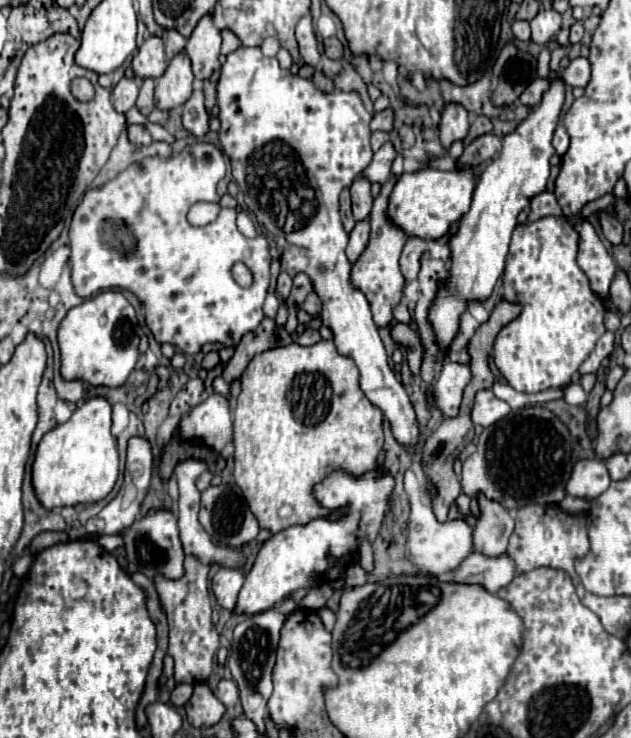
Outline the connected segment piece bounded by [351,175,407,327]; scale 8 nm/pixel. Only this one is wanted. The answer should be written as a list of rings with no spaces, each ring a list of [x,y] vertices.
[[[391,175],[389,181],[381,187],[379,195],[375,197],[373,209],[371,209],[368,218],[371,239],[369,239],[367,249],[361,253],[361,257],[355,261],[355,265],[351,269],[351,283],[355,289],[359,289],[367,297],[367,301],[371,305],[373,321],[377,327],[391,327],[393,325],[393,321],[395,321],[393,309],[401,303],[403,287],[405,287],[405,277],[399,267],[399,257],[401,257],[401,249],[407,241],[407,233],[387,219],[387,203],[389,203],[389,195],[391,195],[395,183],[397,183],[397,175]]]

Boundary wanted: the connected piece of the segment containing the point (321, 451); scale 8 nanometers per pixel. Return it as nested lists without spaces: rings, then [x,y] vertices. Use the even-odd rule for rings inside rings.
[[[319,341],[311,347],[291,343],[287,347],[259,353],[243,371],[241,385],[243,389],[233,411],[233,475],[261,529],[277,533],[289,525],[307,523],[317,515],[325,515],[327,511],[317,505],[311,489],[333,469],[359,475],[375,467],[377,455],[383,447],[383,415],[359,389],[359,371],[355,369],[355,363],[339,355],[333,341]],[[285,505],[291,507],[291,517],[279,515],[279,509]]]

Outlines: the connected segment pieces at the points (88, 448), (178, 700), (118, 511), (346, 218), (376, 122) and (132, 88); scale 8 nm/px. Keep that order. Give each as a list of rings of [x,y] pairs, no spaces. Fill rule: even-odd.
[[[93,397],[79,405],[69,421],[41,439],[33,463],[33,487],[45,509],[93,503],[111,493],[119,477],[119,453],[111,435],[111,417],[111,403],[105,397]]]
[[[181,683],[181,685],[177,685],[175,691],[171,693],[171,703],[173,703],[175,707],[181,707],[181,705],[185,705],[185,703],[191,699],[191,693],[193,693],[193,685]]]
[[[133,437],[129,441],[129,447],[127,447],[125,481],[123,481],[117,497],[107,507],[103,507],[103,511],[97,517],[89,519],[87,525],[85,525],[85,529],[89,533],[99,533],[99,535],[117,535],[117,533],[121,533],[121,529],[129,527],[139,517],[139,509],[141,509],[143,497],[145,497],[149,481],[151,481],[151,467],[153,467],[153,455],[151,455],[149,441],[143,439],[143,437]]]
[[[343,189],[343,193],[341,193],[341,221],[343,221],[345,231],[351,233],[353,227],[355,227],[355,219],[353,219],[353,213],[351,213],[351,197],[349,197],[349,189]]]
[[[387,107],[381,113],[375,113],[371,121],[371,131],[391,131],[393,129],[393,109]]]
[[[123,77],[111,91],[113,107],[119,113],[127,113],[131,107],[135,107],[137,97],[139,97],[139,83],[135,79],[127,79],[127,77]]]

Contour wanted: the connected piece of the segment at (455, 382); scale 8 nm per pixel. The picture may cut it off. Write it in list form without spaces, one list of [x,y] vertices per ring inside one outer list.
[[[447,361],[445,367],[441,369],[435,387],[431,391],[433,405],[445,415],[445,417],[457,417],[459,405],[461,405],[461,395],[465,385],[471,379],[469,365],[459,365]]]

